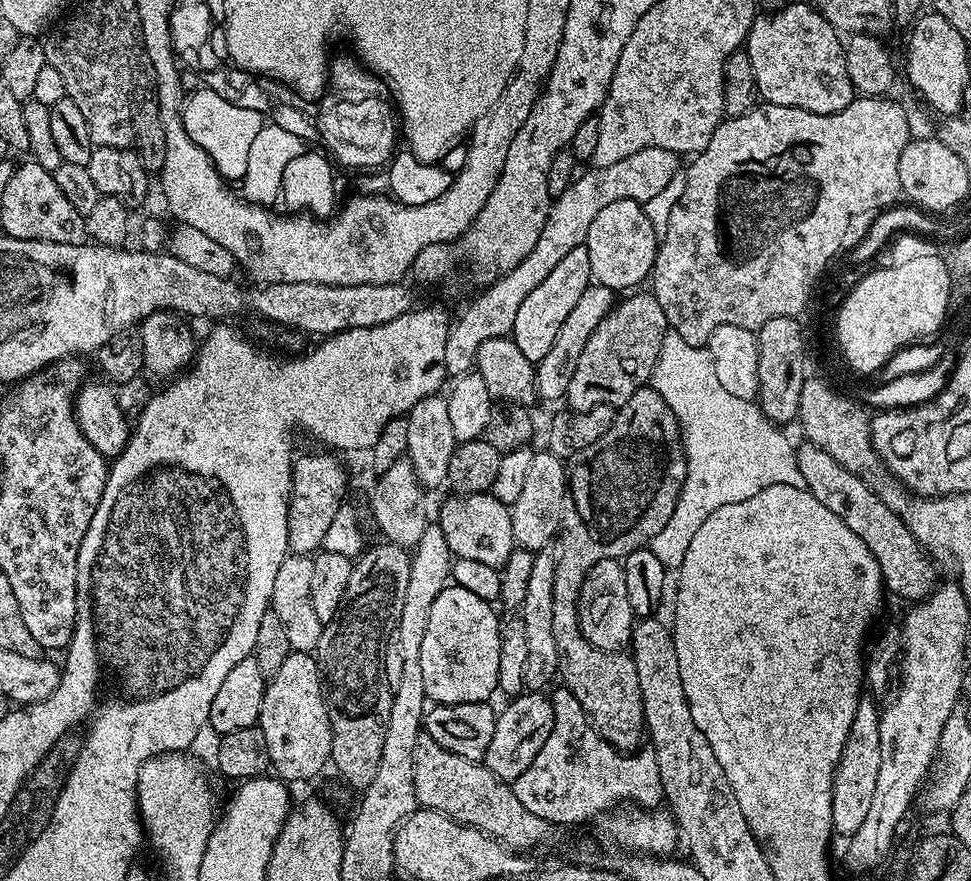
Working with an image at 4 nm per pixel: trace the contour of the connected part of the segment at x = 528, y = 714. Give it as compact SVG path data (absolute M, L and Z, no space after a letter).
M528 690L509 699L508 705L499 709L494 726L494 738L490 738L490 746L486 746L486 754L482 761L500 780L511 782L526 774L526 766L538 758L538 750L546 738L550 738L550 730L554 726L554 710L551 699L543 691Z

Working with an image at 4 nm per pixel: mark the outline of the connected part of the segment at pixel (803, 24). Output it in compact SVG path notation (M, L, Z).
M785 3L784 7L757 15L750 26L746 41L746 51L750 66L754 66L754 80L760 91L761 101L778 106L794 106L798 110L810 110L814 114L834 114L854 98L854 89L850 74L846 74L846 58L841 33L836 31L821 12L816 11L811 3Z

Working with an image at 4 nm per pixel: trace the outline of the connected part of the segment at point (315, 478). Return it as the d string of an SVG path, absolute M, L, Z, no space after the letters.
M328 450L320 451L324 452L312 452L309 456L297 455L292 462L292 493L288 499L288 546L296 554L312 554L323 545L330 522L346 503L344 491L348 488L348 472L340 465L340 460L336 457L339 455Z

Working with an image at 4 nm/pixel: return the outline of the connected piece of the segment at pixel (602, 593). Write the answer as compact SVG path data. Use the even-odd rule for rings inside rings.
M603 560L594 565L582 582L577 600L580 632L594 646L607 652L627 649L632 642L634 617L630 598L626 595L626 574L620 560Z

